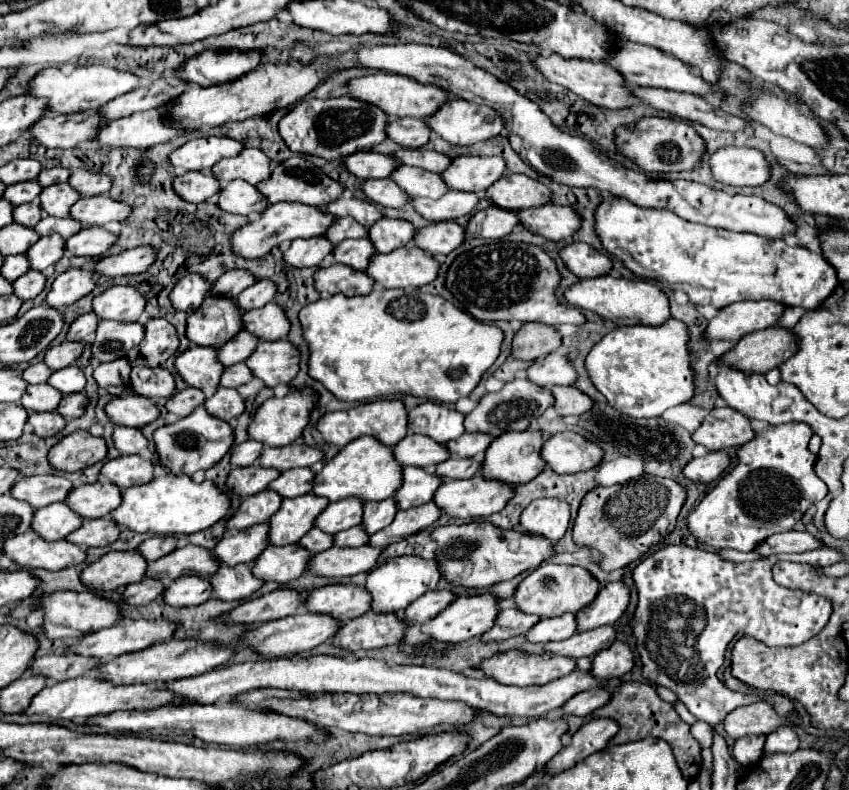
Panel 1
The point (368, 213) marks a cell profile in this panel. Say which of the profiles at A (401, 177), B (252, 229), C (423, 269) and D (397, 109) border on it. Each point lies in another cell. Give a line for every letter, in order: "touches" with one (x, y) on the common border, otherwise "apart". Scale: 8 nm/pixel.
A: apart
B: touches (327, 214)
C: apart
D: apart

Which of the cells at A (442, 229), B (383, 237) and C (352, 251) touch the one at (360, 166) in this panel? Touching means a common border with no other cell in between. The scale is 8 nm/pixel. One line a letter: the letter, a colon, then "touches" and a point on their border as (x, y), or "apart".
A: apart
B: apart
C: apart

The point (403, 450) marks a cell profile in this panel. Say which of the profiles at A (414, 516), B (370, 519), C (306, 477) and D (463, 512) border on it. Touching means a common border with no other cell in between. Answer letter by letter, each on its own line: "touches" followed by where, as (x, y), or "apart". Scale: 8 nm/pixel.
A: apart
B: apart
C: apart
D: apart

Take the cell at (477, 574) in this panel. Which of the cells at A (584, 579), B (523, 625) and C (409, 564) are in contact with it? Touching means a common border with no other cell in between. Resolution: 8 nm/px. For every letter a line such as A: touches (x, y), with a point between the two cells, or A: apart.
A: touches (539, 565)
B: apart
C: touches (437, 568)

